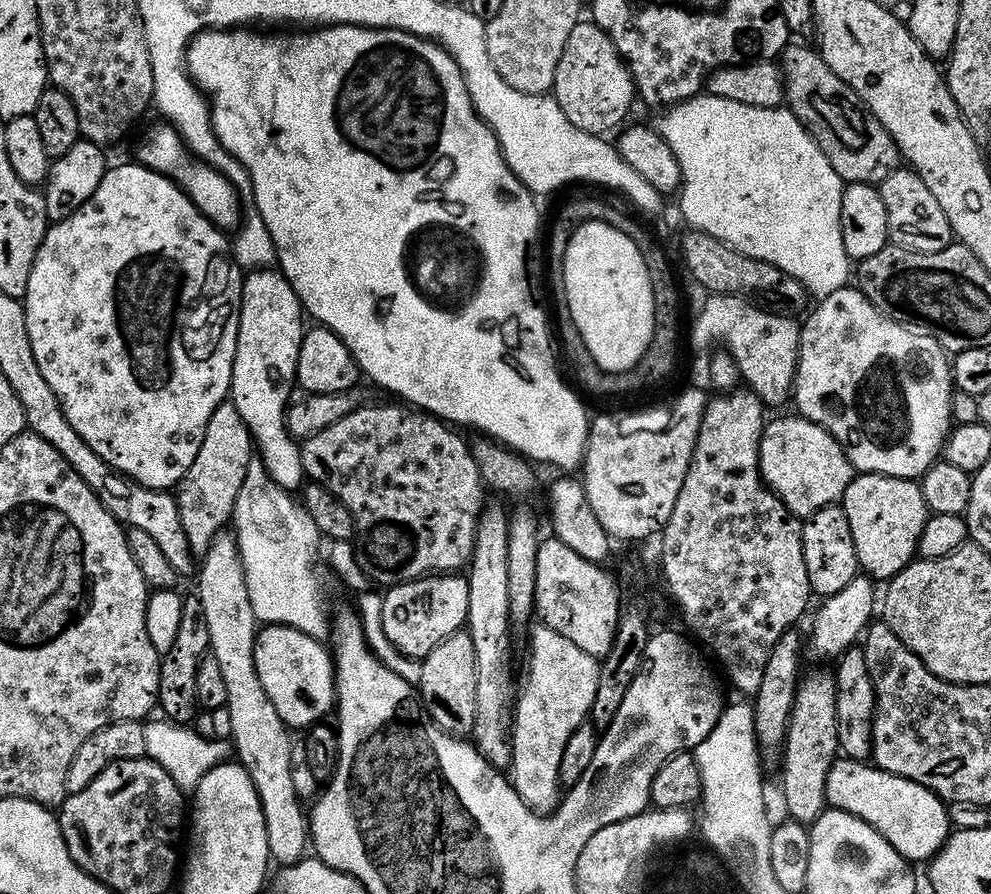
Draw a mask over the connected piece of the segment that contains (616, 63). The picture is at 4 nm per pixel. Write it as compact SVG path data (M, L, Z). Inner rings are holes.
M588 18L577 20L574 30L570 30L570 38L566 38L562 58L558 58L558 66L554 70L554 82L550 92L556 97L558 106L567 114L569 122L575 128L593 132L595 136L604 136L611 128L619 129L632 108L632 100L637 99L631 68L628 67L624 57L618 54L608 35Z

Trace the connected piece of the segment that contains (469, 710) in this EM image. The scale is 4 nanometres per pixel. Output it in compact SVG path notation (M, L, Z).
M466 630L446 637L421 659L417 689L427 717L443 732L461 738L471 735L476 710L476 658L472 638Z

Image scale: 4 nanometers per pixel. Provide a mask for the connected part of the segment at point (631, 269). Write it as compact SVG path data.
M597 220L581 224L564 251L562 283L562 298L570 306L574 326L578 334L582 334L582 342L586 342L586 350L590 350L597 369L601 372L629 372L644 357L656 325L654 276L638 246L634 246L622 230L614 230L609 224Z

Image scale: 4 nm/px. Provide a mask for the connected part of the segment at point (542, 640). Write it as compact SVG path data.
M543 626L533 630L528 640L528 669L514 696L510 779L522 802L538 813L551 813L562 799L562 750L566 750L566 738L589 719L599 673L597 657L578 650L570 638Z

